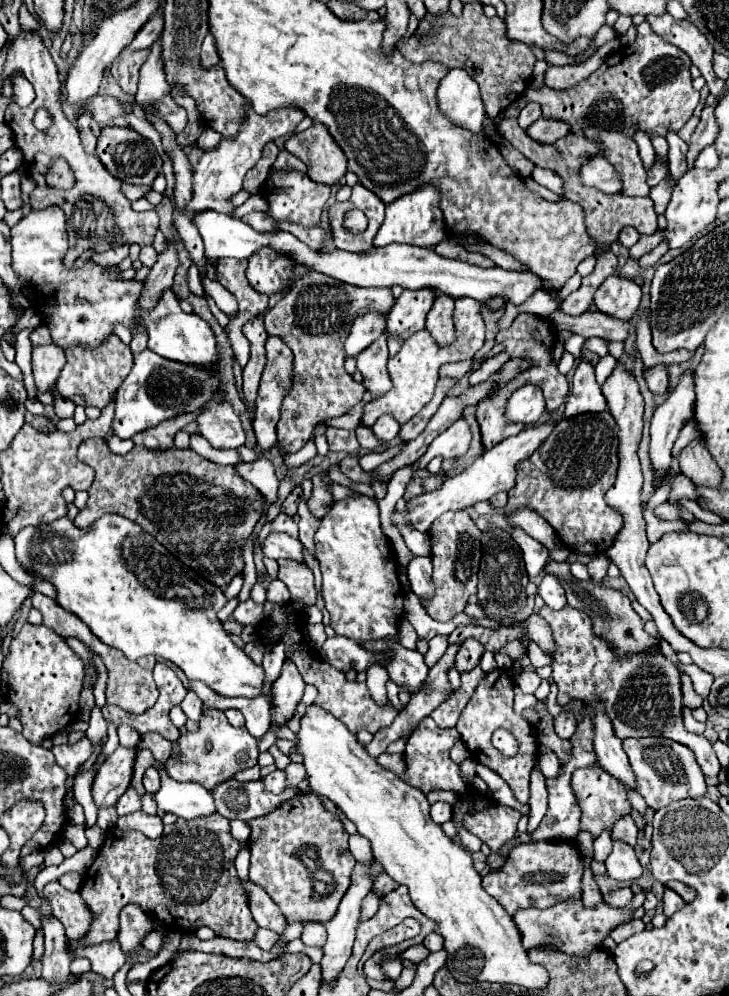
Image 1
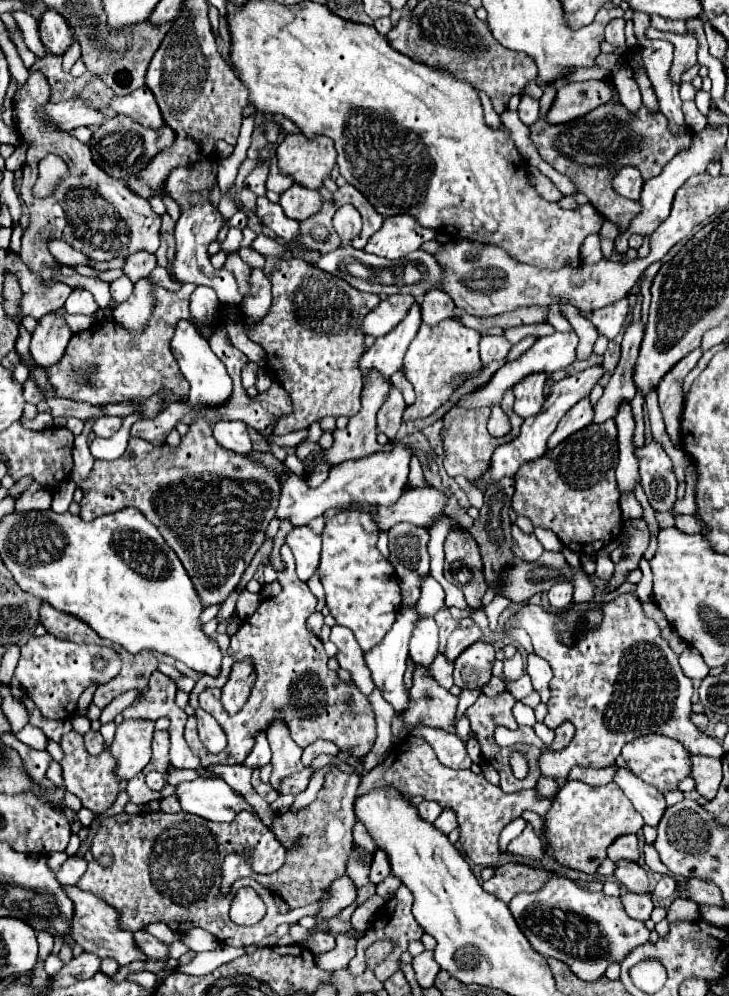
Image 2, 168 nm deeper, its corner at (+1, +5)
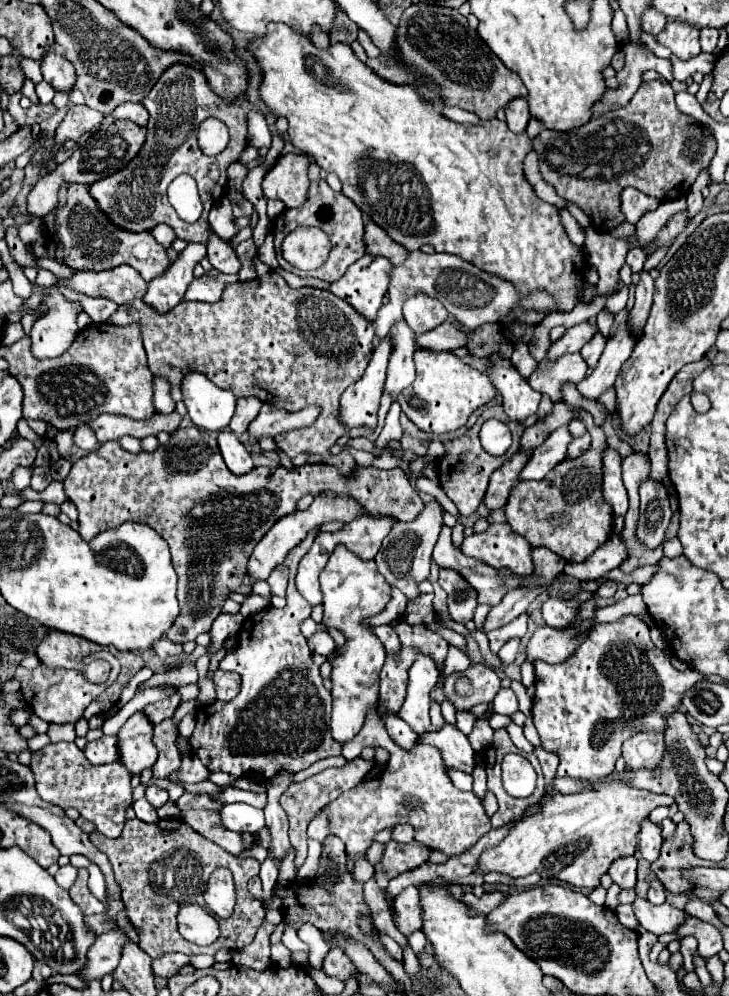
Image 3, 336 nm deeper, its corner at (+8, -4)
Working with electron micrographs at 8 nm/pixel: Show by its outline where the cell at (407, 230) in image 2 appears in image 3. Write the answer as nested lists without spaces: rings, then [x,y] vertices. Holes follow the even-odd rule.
[[[365,254],[355,264],[351,264],[343,278],[333,282],[329,290],[351,302],[355,310],[373,322],[389,286],[391,268],[393,264],[389,258]]]

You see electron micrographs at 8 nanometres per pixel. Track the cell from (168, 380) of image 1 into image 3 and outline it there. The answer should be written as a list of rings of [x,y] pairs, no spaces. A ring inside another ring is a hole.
[[[85,424],[79,426],[79,428],[73,432],[73,440],[75,440],[75,444],[77,444],[79,448],[83,448],[83,450],[87,450],[87,452],[91,452],[91,450],[95,450],[95,448],[99,446],[95,432],[91,432],[91,428],[87,428]]]

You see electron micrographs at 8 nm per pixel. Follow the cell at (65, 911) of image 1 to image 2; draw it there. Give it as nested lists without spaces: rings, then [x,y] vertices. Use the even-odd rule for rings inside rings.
[[[64,887],[68,897],[74,901],[74,919],[72,919],[72,937],[76,943],[84,947],[84,951],[92,951],[94,955],[100,955],[102,959],[110,957],[118,963],[118,967],[130,965],[132,961],[148,961],[142,951],[138,951],[138,945],[134,943],[134,933],[120,927],[120,915],[114,907],[104,903],[92,893],[86,893],[78,887]]]

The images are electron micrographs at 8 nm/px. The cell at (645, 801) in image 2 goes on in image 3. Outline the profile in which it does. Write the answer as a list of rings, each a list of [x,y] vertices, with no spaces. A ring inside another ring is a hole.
[[[645,818],[641,822],[641,830],[639,830],[639,850],[647,862],[653,862],[659,858],[661,842],[663,842],[661,828],[657,824],[653,824],[649,818]]]

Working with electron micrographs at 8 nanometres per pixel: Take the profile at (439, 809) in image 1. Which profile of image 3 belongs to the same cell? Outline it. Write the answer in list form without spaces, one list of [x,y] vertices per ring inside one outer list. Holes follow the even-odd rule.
[[[399,824],[393,828],[393,840],[397,842],[411,842],[415,836],[415,828],[411,824]]]

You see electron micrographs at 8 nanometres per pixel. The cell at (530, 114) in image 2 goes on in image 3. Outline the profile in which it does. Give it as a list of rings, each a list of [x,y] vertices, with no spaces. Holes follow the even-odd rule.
[[[519,98],[519,100],[511,100],[511,104],[505,108],[507,114],[507,124],[513,132],[523,132],[527,128],[527,122],[531,118],[529,108],[527,108],[527,100]]]

